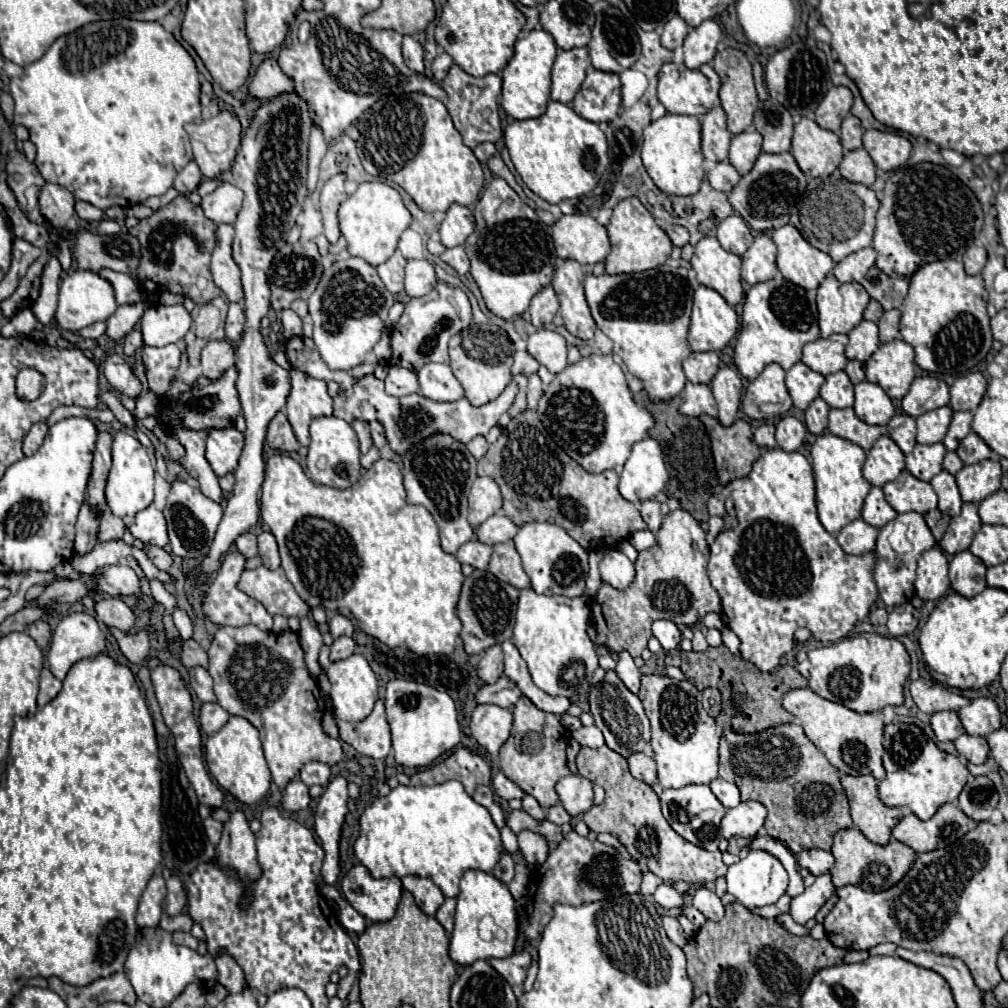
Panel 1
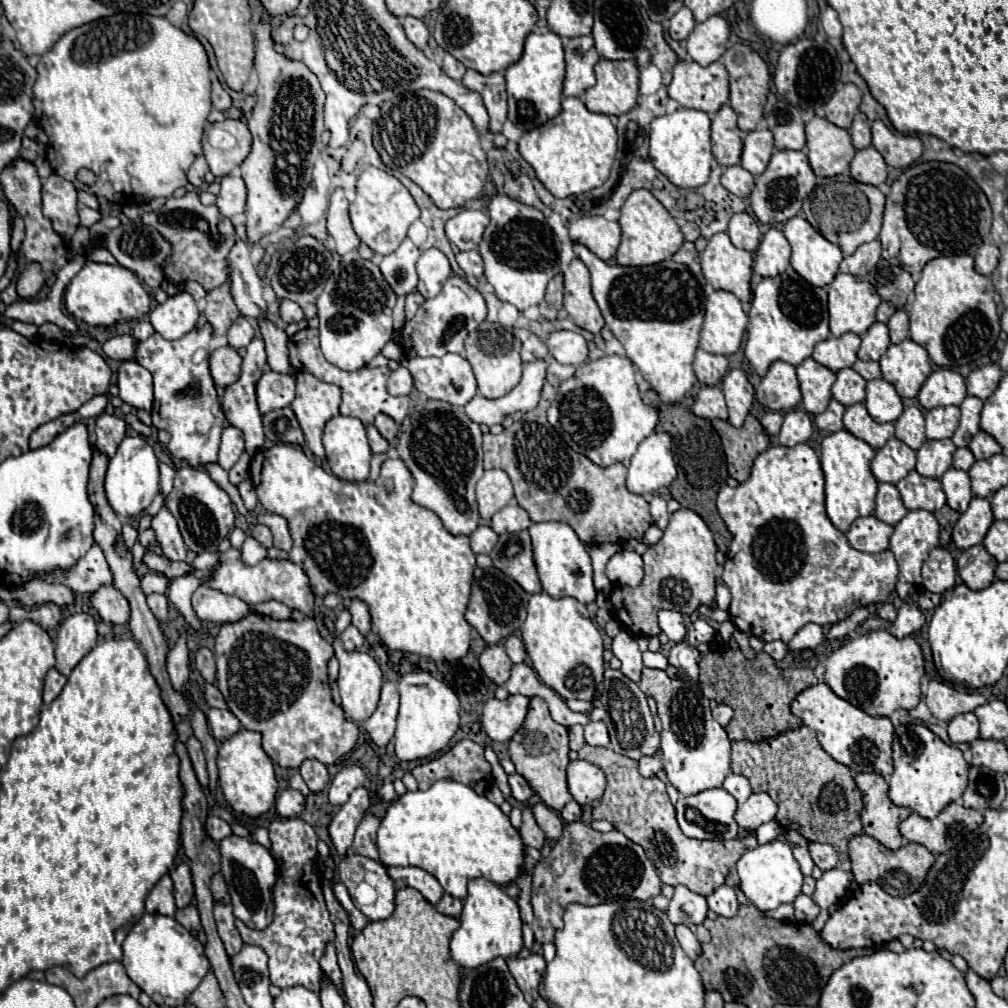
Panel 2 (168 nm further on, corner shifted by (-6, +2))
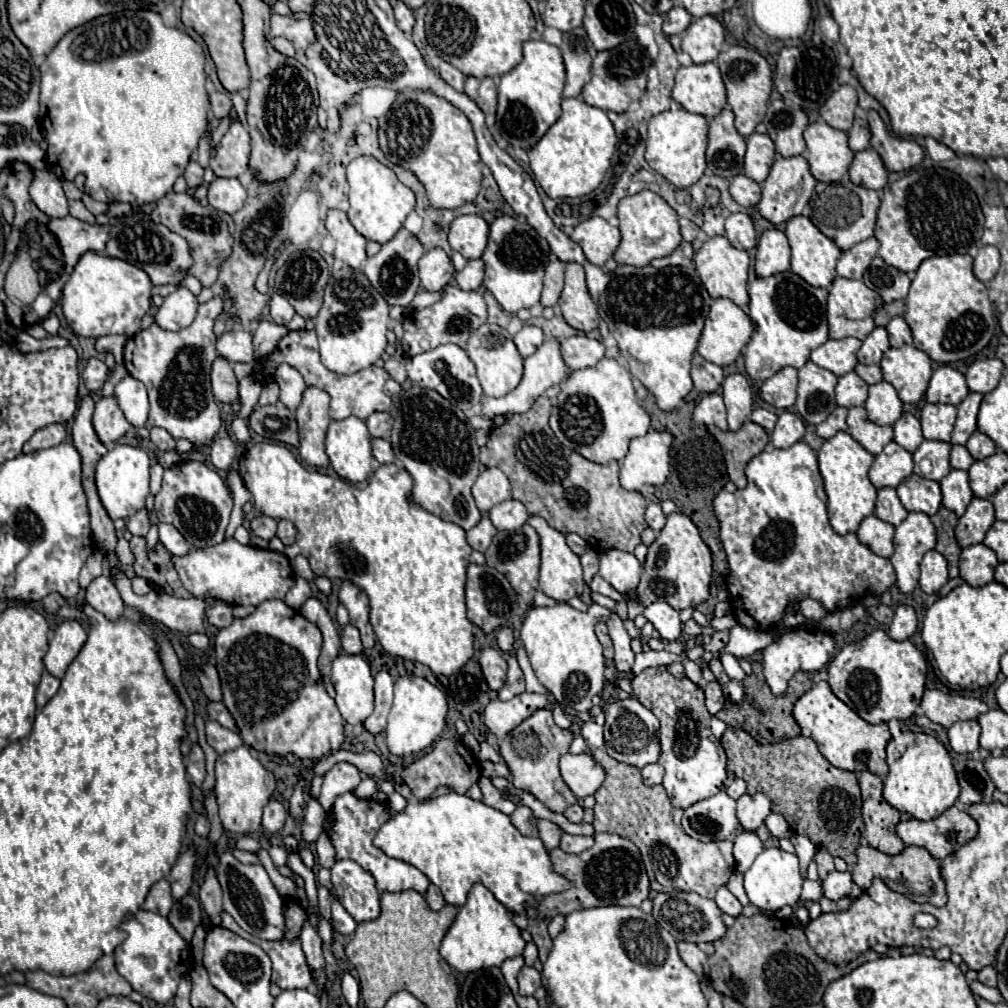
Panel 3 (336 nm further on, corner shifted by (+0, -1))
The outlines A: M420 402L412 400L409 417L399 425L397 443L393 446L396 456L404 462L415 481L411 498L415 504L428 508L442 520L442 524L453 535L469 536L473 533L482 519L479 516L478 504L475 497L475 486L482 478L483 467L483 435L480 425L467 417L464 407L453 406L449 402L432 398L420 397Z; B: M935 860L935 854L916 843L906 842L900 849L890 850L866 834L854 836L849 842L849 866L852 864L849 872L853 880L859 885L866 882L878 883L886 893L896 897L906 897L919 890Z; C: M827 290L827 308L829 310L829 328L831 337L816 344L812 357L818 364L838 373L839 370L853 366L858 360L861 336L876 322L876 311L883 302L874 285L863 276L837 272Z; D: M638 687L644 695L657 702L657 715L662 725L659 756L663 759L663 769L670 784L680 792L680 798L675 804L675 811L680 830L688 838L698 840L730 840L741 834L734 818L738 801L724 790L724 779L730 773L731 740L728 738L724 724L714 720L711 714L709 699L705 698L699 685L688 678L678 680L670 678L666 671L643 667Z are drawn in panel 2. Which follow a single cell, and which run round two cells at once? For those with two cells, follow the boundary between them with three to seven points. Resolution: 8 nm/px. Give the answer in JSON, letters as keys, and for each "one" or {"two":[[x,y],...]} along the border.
{"A":"one","B":"one","C":{"two":[[832,336],[839,336],[846,331],[852,331],[860,336]]},"D":{"two":[[722,787],[711,787],[690,795],[680,795]]}}

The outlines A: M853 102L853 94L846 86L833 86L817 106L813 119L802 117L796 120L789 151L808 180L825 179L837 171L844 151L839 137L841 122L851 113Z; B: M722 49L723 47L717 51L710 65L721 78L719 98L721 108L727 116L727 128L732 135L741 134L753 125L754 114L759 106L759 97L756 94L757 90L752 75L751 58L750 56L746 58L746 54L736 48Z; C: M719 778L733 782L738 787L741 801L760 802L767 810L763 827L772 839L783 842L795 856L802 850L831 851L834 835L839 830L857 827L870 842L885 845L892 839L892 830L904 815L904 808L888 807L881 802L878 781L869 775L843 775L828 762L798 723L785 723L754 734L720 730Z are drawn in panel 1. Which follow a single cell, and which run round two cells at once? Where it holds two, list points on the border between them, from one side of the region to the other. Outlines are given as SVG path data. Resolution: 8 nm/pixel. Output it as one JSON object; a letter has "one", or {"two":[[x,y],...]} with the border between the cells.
{"A":{"two":[[814,118],[822,127],[838,135]]},"B":"one","C":{"two":[[842,774],[839,777],[839,782],[847,798],[853,825]]}}

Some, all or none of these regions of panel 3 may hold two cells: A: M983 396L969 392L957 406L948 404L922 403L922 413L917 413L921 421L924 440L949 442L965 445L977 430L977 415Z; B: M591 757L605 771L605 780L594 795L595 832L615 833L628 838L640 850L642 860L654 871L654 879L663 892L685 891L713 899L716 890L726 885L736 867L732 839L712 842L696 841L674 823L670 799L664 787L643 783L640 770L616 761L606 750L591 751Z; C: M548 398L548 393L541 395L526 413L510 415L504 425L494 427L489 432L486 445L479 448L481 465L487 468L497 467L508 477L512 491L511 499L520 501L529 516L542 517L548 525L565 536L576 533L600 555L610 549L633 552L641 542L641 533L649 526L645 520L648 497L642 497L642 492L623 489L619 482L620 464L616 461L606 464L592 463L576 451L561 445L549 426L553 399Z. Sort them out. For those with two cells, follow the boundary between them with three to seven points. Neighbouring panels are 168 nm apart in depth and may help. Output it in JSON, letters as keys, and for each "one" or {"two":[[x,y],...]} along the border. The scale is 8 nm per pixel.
{"A":{"two":[[957,406],[955,422],[949,442]]},"B":"one","C":"one"}

